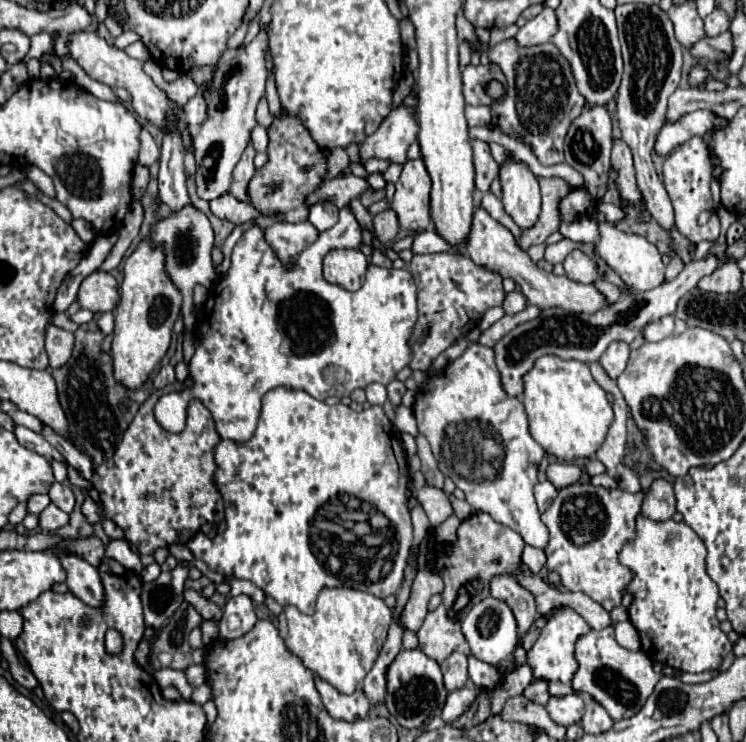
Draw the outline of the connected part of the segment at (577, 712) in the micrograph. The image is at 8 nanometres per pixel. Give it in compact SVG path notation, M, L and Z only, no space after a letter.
M566 694L566 696L550 696L546 710L550 718L560 726L572 726L582 720L584 702L580 694Z

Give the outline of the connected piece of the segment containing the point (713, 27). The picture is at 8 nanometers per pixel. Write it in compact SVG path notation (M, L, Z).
M716 8L712 14L708 14L704 18L704 28L706 28L706 36L718 36L722 34L726 28L730 26L728 18L726 18L726 12Z

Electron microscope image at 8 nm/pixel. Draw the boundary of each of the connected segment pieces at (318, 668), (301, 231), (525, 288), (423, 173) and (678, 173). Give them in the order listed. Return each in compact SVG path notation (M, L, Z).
M324 588L312 616L288 606L280 614L278 630L286 648L296 654L308 670L332 684L338 692L352 694L378 658L390 620L392 610L384 604L384 600L368 592L352 588Z
M306 220L298 224L288 222L276 222L270 228L266 228L266 240L276 250L278 258L282 262L294 260L298 252L302 252L308 246L308 232L310 232L310 244L318 238L318 230Z
M476 208L470 236L466 238L466 244L460 244L460 250L468 254L476 264L490 268L504 278L512 278L516 284L520 284L522 294L528 298L528 302L538 308L566 308L566 312L598 312L598 308L608 306L606 296L602 296L602 292L598 292L594 284L580 284L570 280L568 276L554 276L552 272L540 270L530 260L530 256L516 246L516 238L510 234L510 230L496 222L484 208Z
M422 158L404 164L392 208L404 230L426 230L430 226L430 174Z
M692 138L678 146L664 162L664 186L674 206L676 228L694 244L702 240L716 240L720 236L720 220L712 212L706 224L698 224L698 216L706 210L714 210L712 194L710 194L710 178L712 178L712 164L708 158L708 146L702 138Z

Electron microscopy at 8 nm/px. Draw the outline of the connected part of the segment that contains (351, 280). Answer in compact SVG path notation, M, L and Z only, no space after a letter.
M332 250L324 258L324 278L350 292L364 284L368 258L358 250Z

